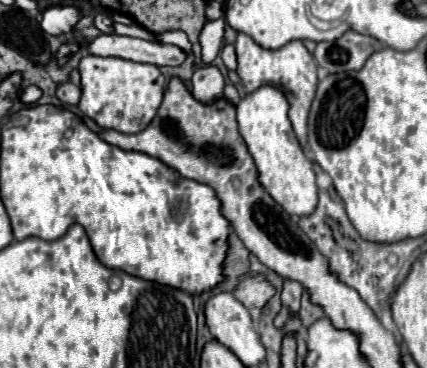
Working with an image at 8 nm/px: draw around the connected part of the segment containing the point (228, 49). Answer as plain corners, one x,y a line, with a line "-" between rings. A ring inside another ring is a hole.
224,45
220,57
222,57
222,61
224,61
224,65
226,65
228,71
236,69
236,53
234,53
234,45

